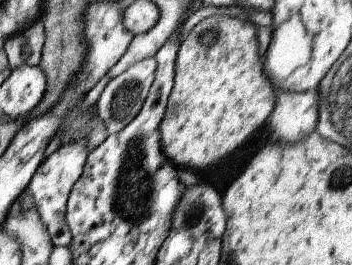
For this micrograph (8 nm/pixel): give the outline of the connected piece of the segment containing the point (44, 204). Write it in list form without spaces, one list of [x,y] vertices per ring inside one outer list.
[[[85,139],[60,145],[39,165],[27,186],[28,192],[32,196],[32,201],[39,211],[41,220],[46,225],[48,236],[51,237],[54,246],[68,247],[70,245],[72,232],[69,230],[66,221],[68,196],[75,182],[79,180],[90,152],[86,146]]]

